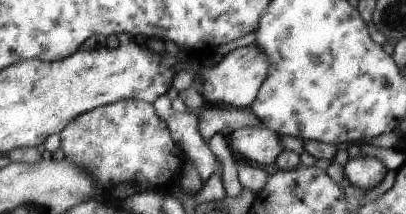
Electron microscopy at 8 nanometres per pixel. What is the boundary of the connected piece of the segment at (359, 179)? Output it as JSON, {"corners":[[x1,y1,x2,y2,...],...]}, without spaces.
{"corners":[[365,154,350,159,344,169,349,184,366,192,378,187,388,172,380,160]]}

